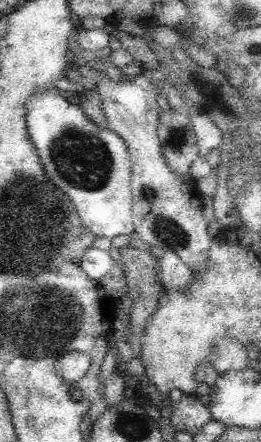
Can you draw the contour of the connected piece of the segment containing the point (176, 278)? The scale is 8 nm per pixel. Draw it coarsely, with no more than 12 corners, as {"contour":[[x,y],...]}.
{"contour":[[174,251],[159,259],[165,290],[184,291],[193,271]]}

